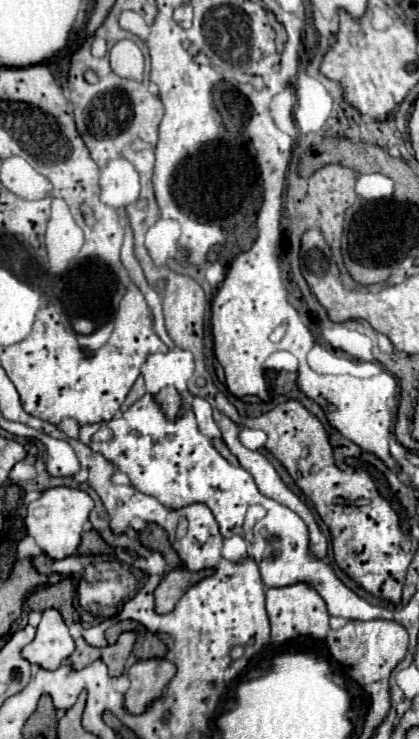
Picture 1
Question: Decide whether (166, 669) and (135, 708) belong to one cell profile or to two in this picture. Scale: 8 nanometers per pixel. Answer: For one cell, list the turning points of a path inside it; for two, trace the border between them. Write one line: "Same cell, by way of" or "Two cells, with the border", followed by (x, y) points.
Same cell, by way of (147, 694)

